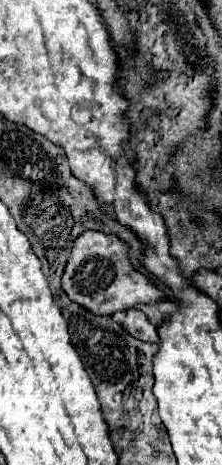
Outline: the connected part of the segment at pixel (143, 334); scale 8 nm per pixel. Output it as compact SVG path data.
M91 230L77 236L73 242L73 248L71 248L71 256L65 264L61 284L63 284L63 292L73 302L77 302L85 310L89 310L91 314L113 316L113 314L125 310L125 320L121 322L123 330L141 342L159 344L157 326L153 326L141 310L131 308L131 306L141 304L141 302L145 302L145 304L159 302L163 298L163 294L141 272L137 272L129 264L127 244L123 244L117 236L103 234L103 232L91 232Z

